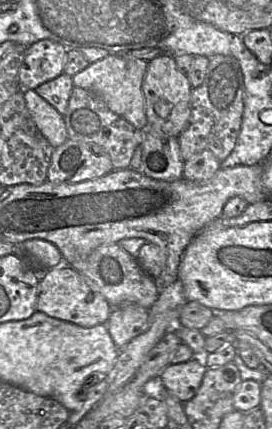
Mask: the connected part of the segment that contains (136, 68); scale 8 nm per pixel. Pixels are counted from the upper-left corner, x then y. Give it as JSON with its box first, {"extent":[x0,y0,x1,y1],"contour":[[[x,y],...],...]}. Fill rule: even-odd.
{"extent":[72,54,148,130],"contour":[[[110,54],[89,64],[84,70],[72,76],[73,86],[96,93],[112,112],[141,130],[147,124],[142,93],[142,81],[147,66],[148,62],[145,60],[127,57],[124,54]]]}

